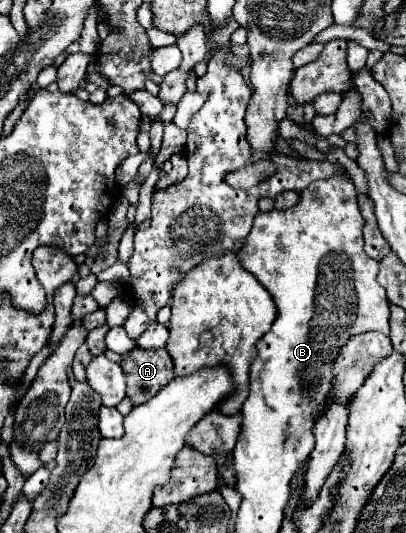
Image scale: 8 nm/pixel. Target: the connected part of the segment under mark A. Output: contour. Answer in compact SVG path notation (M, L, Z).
M135 347L121 355L121 369L127 375L127 397L133 405L141 405L157 395L173 377L173 363L165 349L145 351Z

